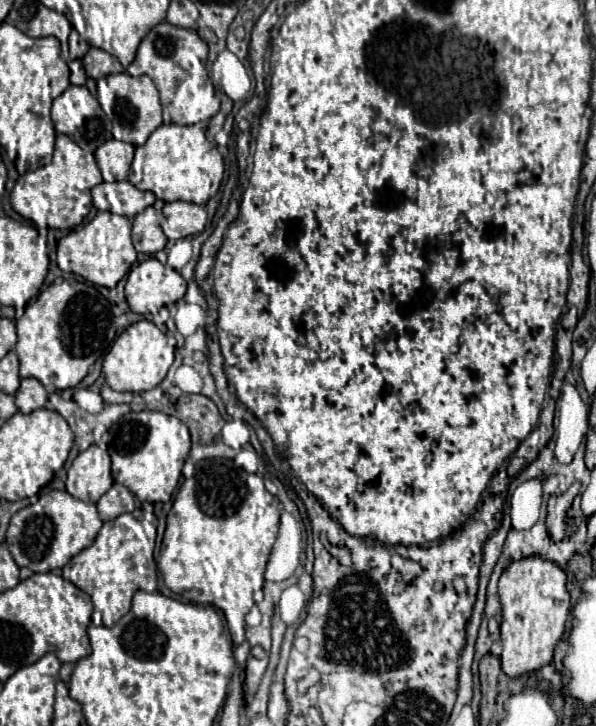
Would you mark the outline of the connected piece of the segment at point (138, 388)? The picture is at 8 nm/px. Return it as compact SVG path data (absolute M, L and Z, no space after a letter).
M142 319L132 323L112 345L108 355L104 357L104 377L106 383L116 391L142 393L154 389L166 377L170 365L174 363L174 349L168 347L166 335L156 327L153 321Z

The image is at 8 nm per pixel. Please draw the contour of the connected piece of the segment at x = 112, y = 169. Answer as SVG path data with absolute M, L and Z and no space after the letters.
M110 139L96 149L96 163L102 171L104 181L122 181L130 173L134 157L134 145Z

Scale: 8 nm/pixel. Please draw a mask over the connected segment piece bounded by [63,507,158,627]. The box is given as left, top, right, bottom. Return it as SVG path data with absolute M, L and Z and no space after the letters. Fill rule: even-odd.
M138 507L132 513L124 513L114 521L106 521L96 537L96 541L86 547L80 555L72 557L63 568L63 577L72 581L78 589L90 595L94 609L102 611L106 627L112 627L120 617L130 611L132 597L136 591L156 591L158 571L153 552L157 536L157 517ZM144 513L144 521L142 521ZM144 523L144 527L142 527Z

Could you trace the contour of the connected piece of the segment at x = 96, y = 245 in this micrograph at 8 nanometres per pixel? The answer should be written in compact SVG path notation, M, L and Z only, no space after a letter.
M100 211L92 221L72 229L66 237L58 241L58 267L62 271L80 275L94 285L102 285L108 289L116 287L116 283L124 275L128 275L130 267L136 263L136 249L130 239L130 229L130 219L120 215L116 215L114 219L112 213Z

